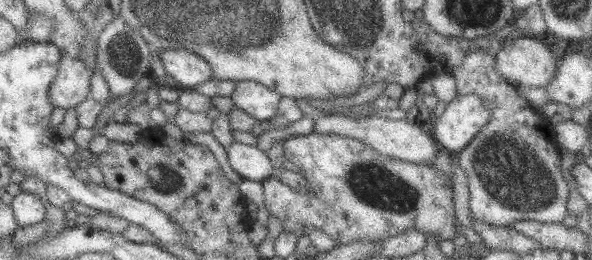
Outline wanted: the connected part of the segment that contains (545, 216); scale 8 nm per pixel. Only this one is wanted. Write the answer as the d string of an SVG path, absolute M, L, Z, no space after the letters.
M486 51L472 52L464 56L463 62L453 71L457 95L478 95L489 103L491 118L458 152L458 165L466 174L469 211L478 222L493 226L508 226L515 221L561 223L567 211L568 184L561 172L559 145L555 141L553 126L541 113L533 110L530 103L516 90L516 85L506 81L495 70L495 57Z

